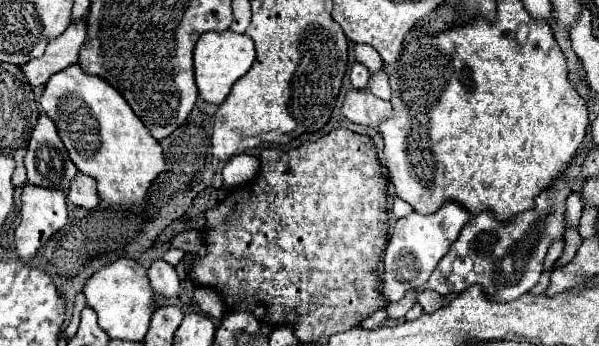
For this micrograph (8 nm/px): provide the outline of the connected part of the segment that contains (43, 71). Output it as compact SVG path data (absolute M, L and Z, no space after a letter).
M80 18L80 20L72 22L64 30L64 34L50 40L46 46L46 52L38 60L32 60L30 64L22 66L28 82L32 86L46 84L46 80L54 72L60 72L62 68L74 64L78 60L78 52L80 52L84 40L86 40L86 18Z

